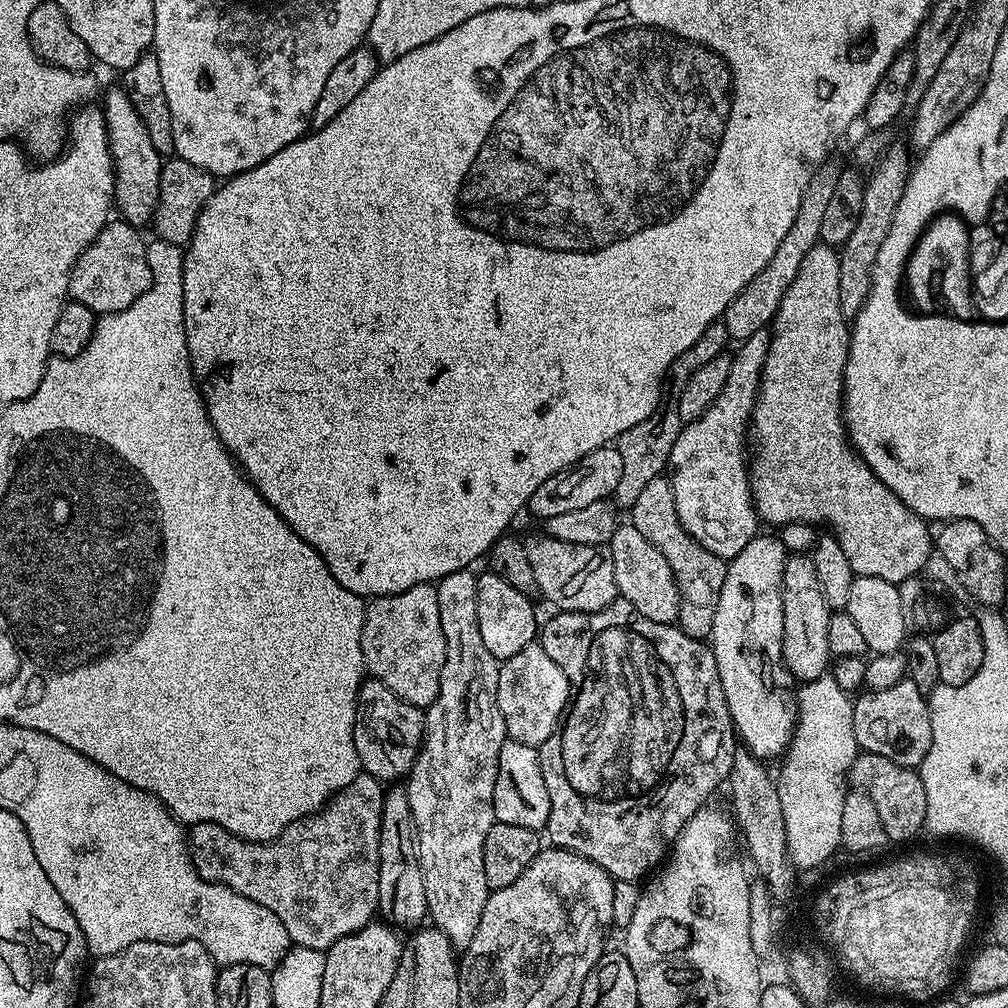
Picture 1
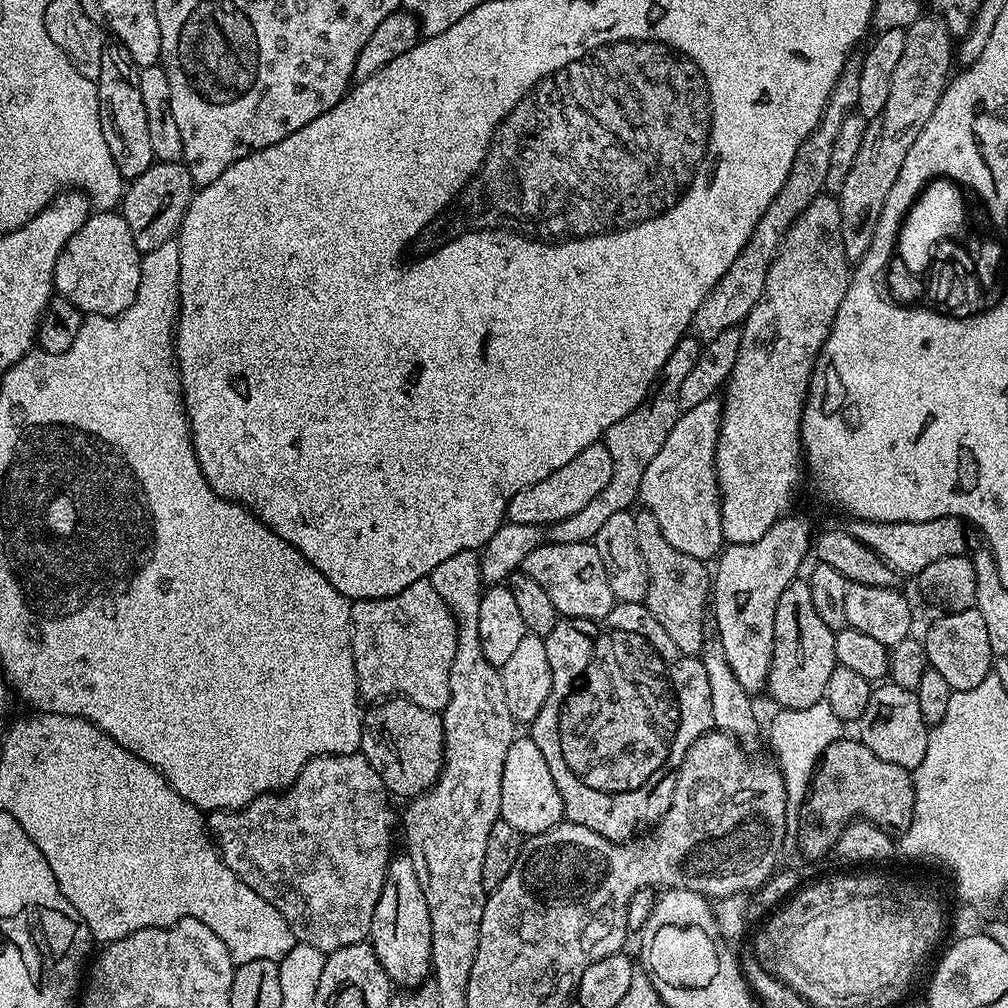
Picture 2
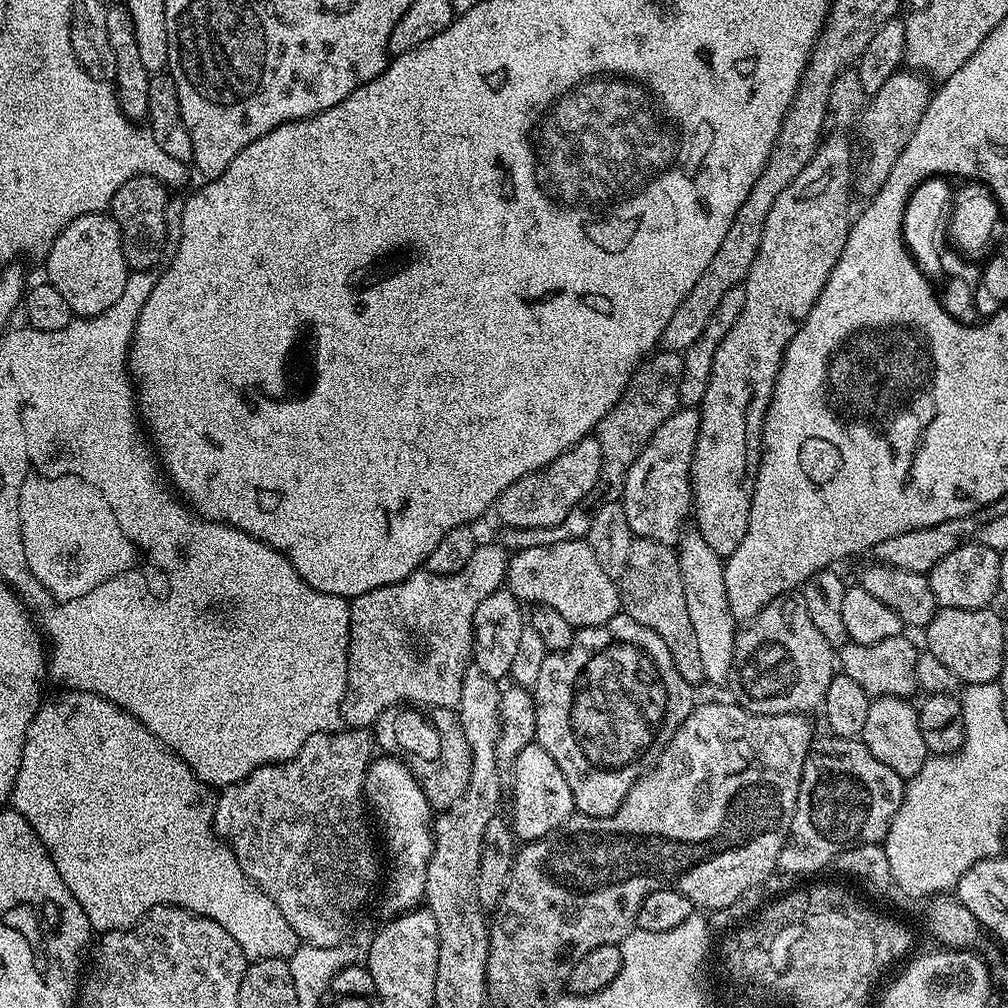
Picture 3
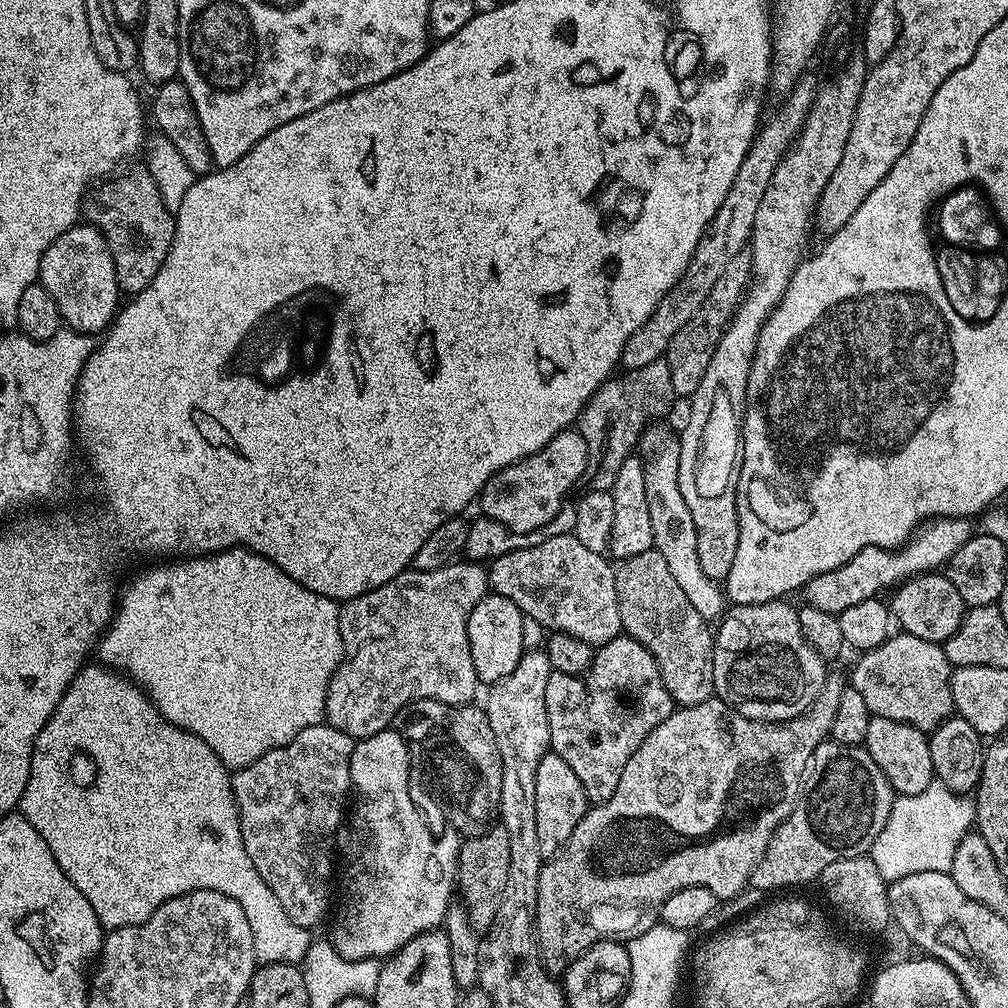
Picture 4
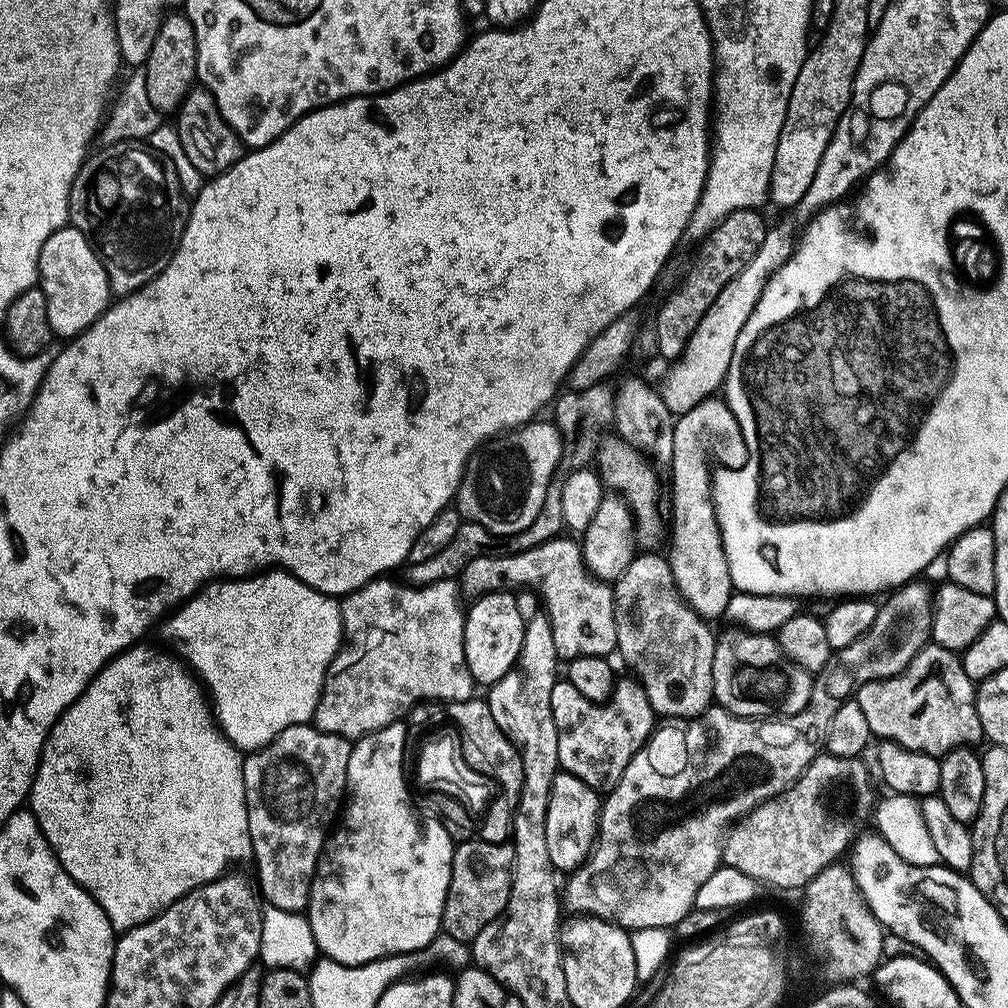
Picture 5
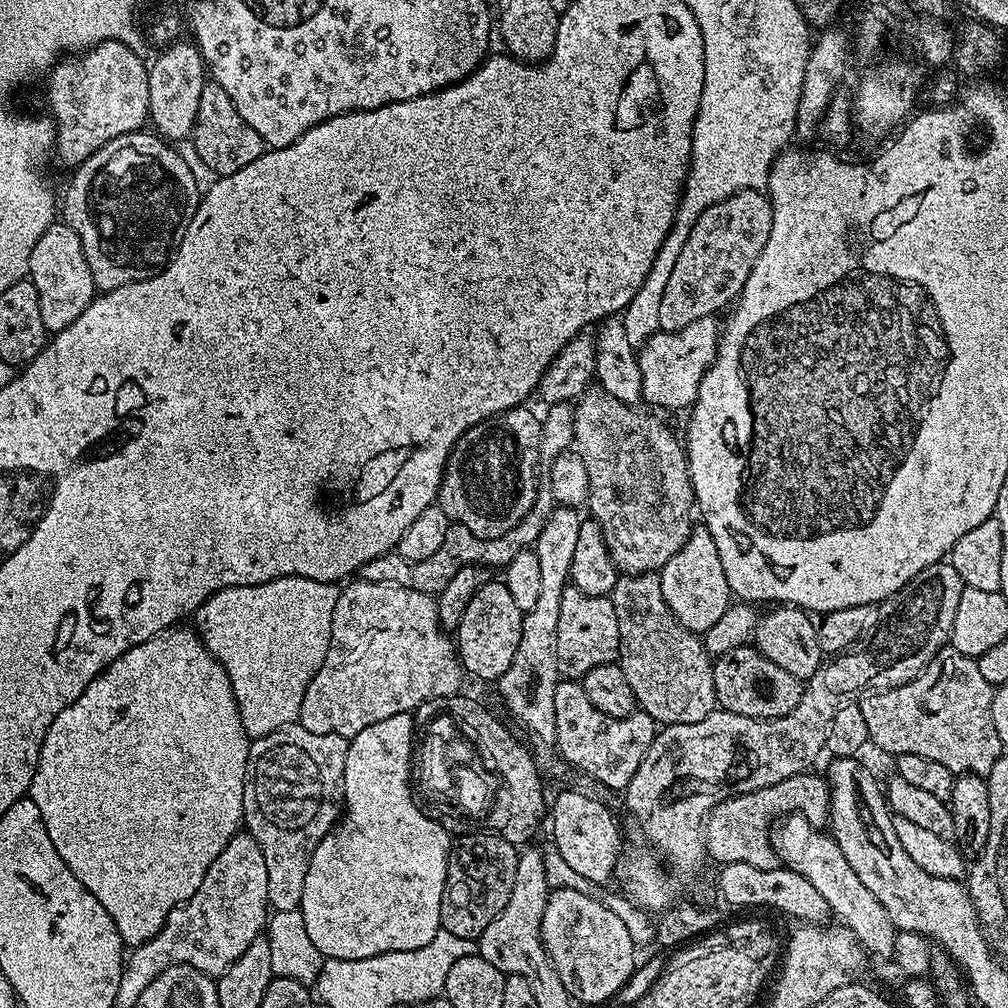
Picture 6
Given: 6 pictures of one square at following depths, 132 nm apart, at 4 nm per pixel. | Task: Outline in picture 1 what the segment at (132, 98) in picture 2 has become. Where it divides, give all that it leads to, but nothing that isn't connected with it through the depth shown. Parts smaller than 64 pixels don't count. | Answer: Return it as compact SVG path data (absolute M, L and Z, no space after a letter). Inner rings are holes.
M123 87L112 88L102 103L104 125L108 131L112 165L114 166L114 208L121 212L123 223L137 230L153 223L156 203L160 197L160 166L162 157L154 150L150 134L146 134L146 122L138 114L127 91Z

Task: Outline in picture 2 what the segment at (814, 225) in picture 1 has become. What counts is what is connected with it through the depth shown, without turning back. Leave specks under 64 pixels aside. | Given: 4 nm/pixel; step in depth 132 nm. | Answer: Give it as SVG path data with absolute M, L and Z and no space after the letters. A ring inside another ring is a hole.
M859 63L845 64L838 82L828 96L828 104L824 107L818 126L808 135L806 142L802 142L794 158L794 164L790 166L790 174L786 178L784 188L778 190L774 202L766 206L766 214L762 214L758 226L754 226L754 234L750 234L738 258L730 262L726 274L722 274L714 290L710 290L710 294L702 302L702 306L698 306L690 329L691 335L697 340L707 342L722 334L722 330L743 325L750 310L754 310L758 301L763 300L766 274L770 270L776 251L784 241L784 235L802 214L802 210L806 210L806 206L810 206L810 202L814 202L814 198L825 191L826 170L830 170L830 153L834 150L834 138L838 138L838 130L842 130L842 122L855 109L858 102L859 77Z

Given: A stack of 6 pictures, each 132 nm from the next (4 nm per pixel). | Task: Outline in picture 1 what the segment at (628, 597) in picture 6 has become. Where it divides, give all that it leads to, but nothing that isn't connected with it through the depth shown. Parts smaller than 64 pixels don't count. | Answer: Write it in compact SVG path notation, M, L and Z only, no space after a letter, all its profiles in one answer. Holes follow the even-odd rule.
M661 474L654 482L647 483L642 494L630 509L630 522L643 534L647 540L654 542L662 554L666 554L666 562L670 562L670 570L676 579L680 591L680 618L678 626L690 638L707 641L712 635L714 626L714 610L718 610L718 594L722 594L722 582L726 582L727 563L718 554L710 554L697 542L691 534L678 522L678 510L674 510L674 494L672 481L667 475Z

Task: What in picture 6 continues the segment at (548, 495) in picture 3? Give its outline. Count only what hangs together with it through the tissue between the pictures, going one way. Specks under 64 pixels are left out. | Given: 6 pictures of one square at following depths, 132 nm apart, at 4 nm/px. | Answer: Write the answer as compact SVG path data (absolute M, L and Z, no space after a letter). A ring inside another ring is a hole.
M521 406L486 418L458 437L448 455L438 497L451 523L466 526L478 538L493 540L522 522L524 515L510 508L512 480L538 480L541 421L528 406Z

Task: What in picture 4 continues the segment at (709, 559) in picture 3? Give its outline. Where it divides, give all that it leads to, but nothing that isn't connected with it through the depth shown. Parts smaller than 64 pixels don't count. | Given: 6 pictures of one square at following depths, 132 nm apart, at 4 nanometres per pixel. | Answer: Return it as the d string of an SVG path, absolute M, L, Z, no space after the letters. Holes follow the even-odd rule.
M653 422L640 433L638 448L644 459L646 506L650 509L652 547L655 552L662 554L671 576L686 593L690 606L694 606L694 610L698 610L705 621L719 621L726 611L726 592L717 581L710 579L706 570L702 570L702 562L698 562L698 530L694 530L694 517L678 486L680 437L675 431L672 433L664 422Z

